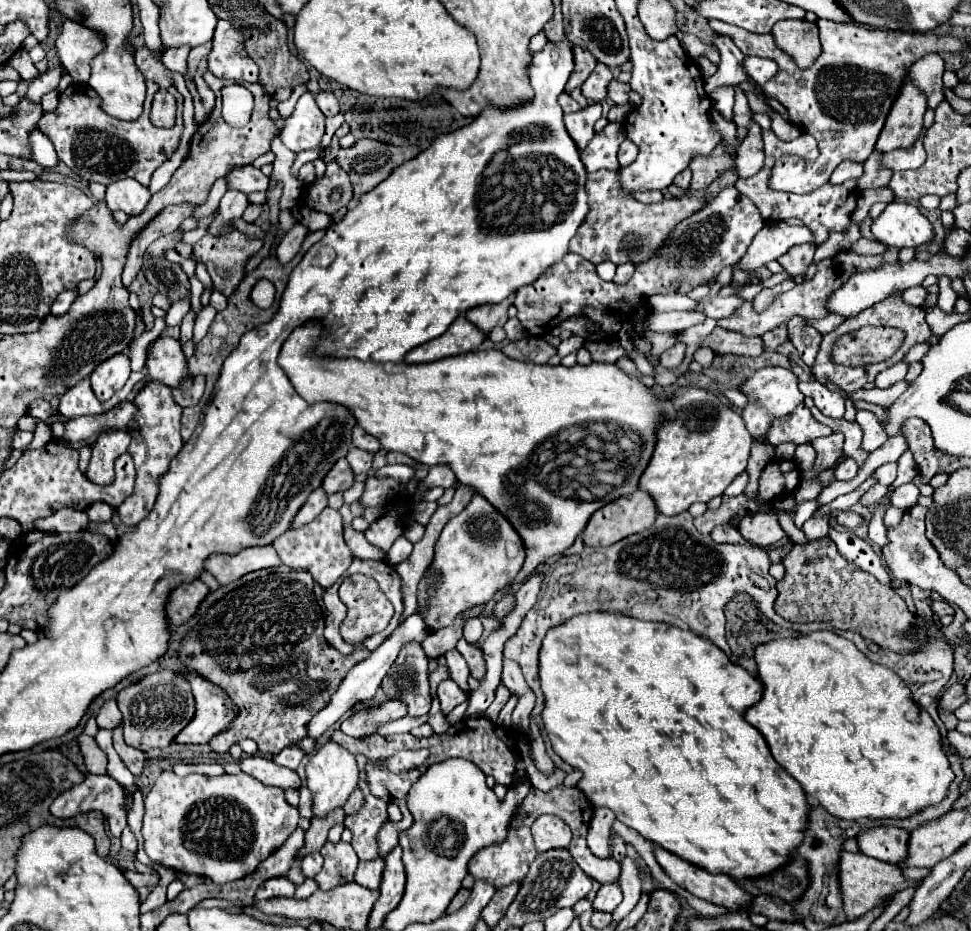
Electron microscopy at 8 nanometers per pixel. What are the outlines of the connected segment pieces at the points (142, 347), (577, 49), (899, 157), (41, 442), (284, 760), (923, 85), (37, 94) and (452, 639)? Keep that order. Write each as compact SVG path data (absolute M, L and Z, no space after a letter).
M165 316L156 318L156 323L151 330L145 330L128 348L128 358L130 358L130 364L132 364L132 370L138 372L142 370L144 362L146 362L146 346L158 338L158 334L161 334L165 328Z
M574 46L574 72L566 84L566 92L570 92L576 86L582 86L586 82L586 76L590 76L596 68L596 64L598 62L588 50L584 50L582 46Z
M922 136L918 138L918 144L914 144L914 148L910 152L906 150L894 150L890 154L882 156L882 168L888 168L892 172L898 170L916 170L924 164L926 156L924 156L924 148L922 148Z
M38 420L38 428L34 432L34 440L24 448L24 452L30 452L34 448L42 448L48 444L48 440L52 438L52 430L50 430L50 424L46 424L44 420Z
M290 746L290 748L284 748L284 750L282 750L278 756L274 756L272 760L274 760L278 766L286 766L286 768L296 770L298 764L300 764L300 760L302 760L304 756L306 756L306 754L304 754L302 748Z
M924 56L910 70L912 84L926 96L928 108L932 110L936 110L938 104L944 100L942 74L944 74L944 62L940 56Z
M58 66L58 68L50 68L50 70L46 70L44 74L36 76L36 78L30 82L30 86L28 86L28 96L30 96L34 102L40 102L40 98L42 98L46 92L58 88L58 82L62 80L64 74L66 74L64 66Z
M474 606L474 608L468 608L466 612L462 612L452 626L444 628L444 630L438 630L438 632L431 632L430 636L422 642L422 648L426 652L428 658L438 658L438 656L444 656L448 650L456 648L456 642L462 638L462 622L464 618L474 618L474 616L480 616L484 606Z

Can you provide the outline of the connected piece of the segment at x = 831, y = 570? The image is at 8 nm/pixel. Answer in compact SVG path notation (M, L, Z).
M830 538L808 544L794 544L782 560L786 574L776 582L776 614L788 622L828 622L840 630L854 630L880 648L894 652L914 652L928 636L920 616L908 612L904 600L872 574L844 560Z

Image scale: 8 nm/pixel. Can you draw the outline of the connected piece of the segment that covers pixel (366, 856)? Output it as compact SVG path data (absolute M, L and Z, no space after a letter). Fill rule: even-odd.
M356 756L358 766L360 766L360 780L358 780L358 788L364 794L364 806L356 812L356 814L348 814L344 818L344 826L352 832L352 848L358 854L360 860L374 860L378 858L378 844L376 844L376 832L380 830L380 826L388 820L386 814L386 802L374 798L368 790L368 782L366 782L366 758L364 756Z

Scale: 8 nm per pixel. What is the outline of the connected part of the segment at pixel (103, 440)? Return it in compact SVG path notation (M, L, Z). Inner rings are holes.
M124 430L118 432L104 432L98 436L96 444L92 446L92 460L88 466L88 480L100 486L114 482L114 462L118 456L126 452L130 444L130 436Z

